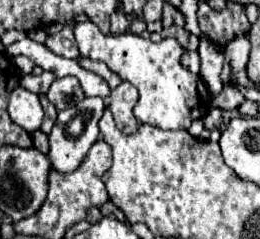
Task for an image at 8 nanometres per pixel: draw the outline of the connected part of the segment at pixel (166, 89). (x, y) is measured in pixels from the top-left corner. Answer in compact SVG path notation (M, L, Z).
M91 21L75 23L73 33L83 57L99 59L107 63L107 67L119 73L123 79L133 83L139 89L139 101L135 105L135 117L141 123L155 125L159 129L189 129L191 121L201 119L207 111L207 85L201 77L189 73L181 63L183 47L175 39L163 39L161 43L153 43L151 39L143 39L135 33L123 35L103 35L99 27Z

